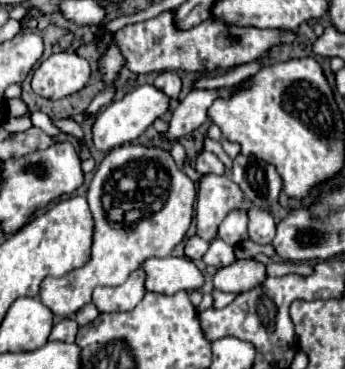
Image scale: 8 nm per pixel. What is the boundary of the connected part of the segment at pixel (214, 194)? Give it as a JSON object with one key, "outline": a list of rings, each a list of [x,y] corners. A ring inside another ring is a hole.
{"outline":[[[204,174],[198,182],[198,196],[196,196],[196,234],[204,240],[214,240],[216,230],[228,210],[252,206],[242,190],[226,176]]]}

